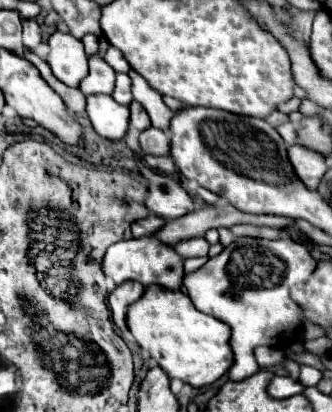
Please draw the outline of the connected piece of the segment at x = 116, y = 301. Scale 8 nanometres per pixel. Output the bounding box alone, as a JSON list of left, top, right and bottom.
[108,282,144,330]

